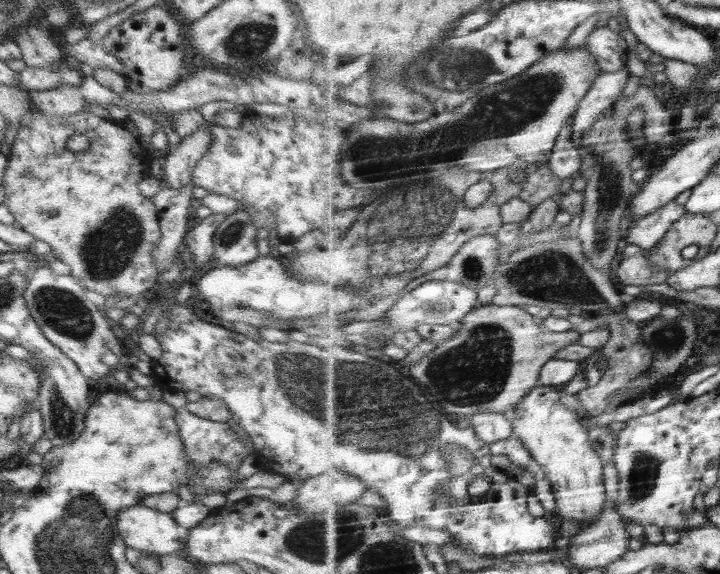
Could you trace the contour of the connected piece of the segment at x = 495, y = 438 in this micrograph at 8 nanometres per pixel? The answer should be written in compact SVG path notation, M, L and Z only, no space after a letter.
M482 411L472 417L472 426L476 433L488 444L507 440L515 433L515 426L510 415L496 411Z

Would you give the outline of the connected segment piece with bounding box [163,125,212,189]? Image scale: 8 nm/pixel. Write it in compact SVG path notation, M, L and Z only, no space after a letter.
M202 125L197 131L188 135L182 135L180 144L170 148L166 153L163 177L168 182L168 186L172 189L180 189L186 183L190 183L194 167L205 156L210 146L212 146L212 135L208 133L208 125Z

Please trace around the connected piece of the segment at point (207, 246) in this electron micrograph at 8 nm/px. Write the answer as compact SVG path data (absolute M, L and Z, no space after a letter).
M212 213L202 218L202 222L198 222L197 226L185 234L183 242L186 250L193 254L195 263L200 264L200 267L207 266L206 262L210 262L214 232L226 217L228 217L226 214Z

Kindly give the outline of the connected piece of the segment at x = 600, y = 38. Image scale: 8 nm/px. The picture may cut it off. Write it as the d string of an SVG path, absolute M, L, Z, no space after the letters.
M605 24L588 36L586 48L600 60L600 76L620 72L630 62L628 39Z

